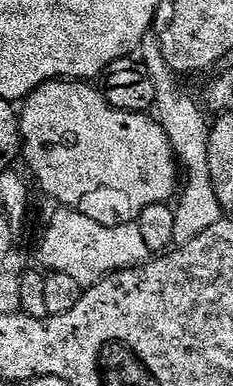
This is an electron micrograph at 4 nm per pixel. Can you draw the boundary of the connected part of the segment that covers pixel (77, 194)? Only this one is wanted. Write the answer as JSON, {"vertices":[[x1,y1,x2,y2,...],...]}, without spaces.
{"vertices":[[50,80,47,84,42,84,33,94,27,96,20,108,20,123,22,125,22,155,21,159,26,160,26,164,30,167,29,175,34,175,33,183,43,188,48,195,54,200,59,200,58,204,63,208,69,208,72,211,79,212,87,216,95,222,106,227,124,227,133,225,140,218,140,214,144,214,144,210,148,210,148,206,156,206,157,204,167,203,174,192,174,187,180,184,180,164,176,159,173,146,169,142,168,134,161,128,154,118,146,114,137,112,121,112,112,107,106,101,105,95,97,87,91,86,86,82,77,80]]}

